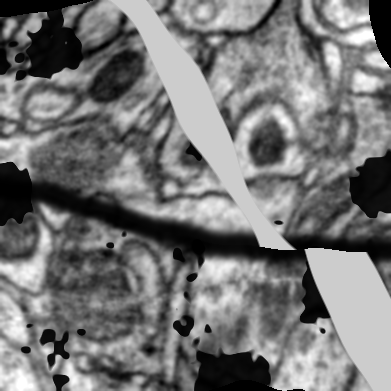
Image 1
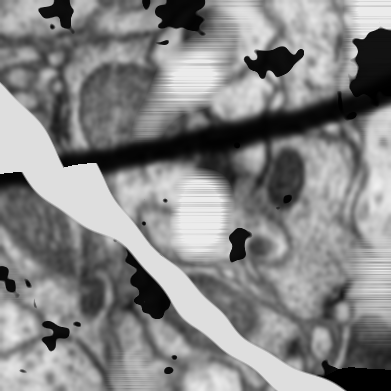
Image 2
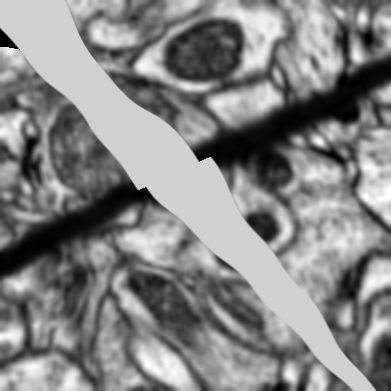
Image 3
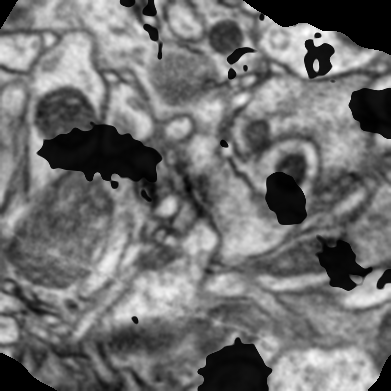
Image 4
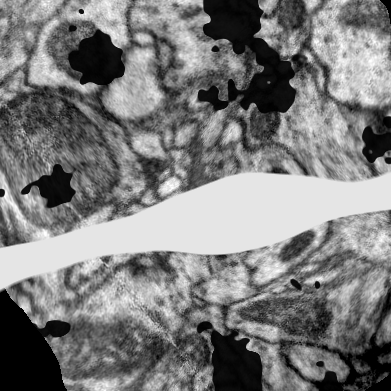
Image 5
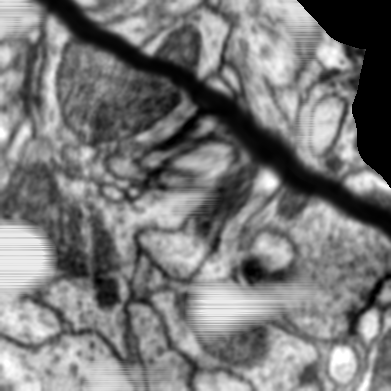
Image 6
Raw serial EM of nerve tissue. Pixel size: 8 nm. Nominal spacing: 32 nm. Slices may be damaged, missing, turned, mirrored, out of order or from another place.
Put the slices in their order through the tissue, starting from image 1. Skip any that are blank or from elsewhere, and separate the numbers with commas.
1, 4, 3, 5, 2, 6

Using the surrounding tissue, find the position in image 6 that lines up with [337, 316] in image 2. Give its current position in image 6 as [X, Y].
[362, 330]

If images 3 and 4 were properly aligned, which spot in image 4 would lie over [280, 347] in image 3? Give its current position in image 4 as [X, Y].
[377, 173]

